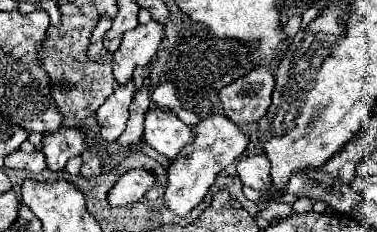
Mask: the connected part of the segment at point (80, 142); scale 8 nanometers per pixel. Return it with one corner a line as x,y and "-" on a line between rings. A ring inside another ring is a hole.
60,128
54,134
44,134
42,148
50,170
62,170
66,162
88,150
88,138
82,128

